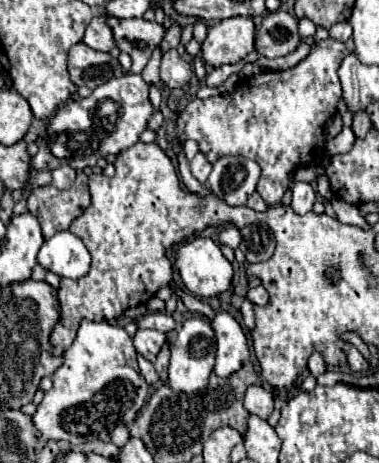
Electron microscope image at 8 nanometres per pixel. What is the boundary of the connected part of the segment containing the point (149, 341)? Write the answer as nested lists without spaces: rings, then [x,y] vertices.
[[[138,329],[138,333],[134,335],[134,347],[136,351],[148,359],[150,363],[154,363],[158,351],[162,349],[162,345],[166,343],[166,333],[156,331],[156,329]]]

